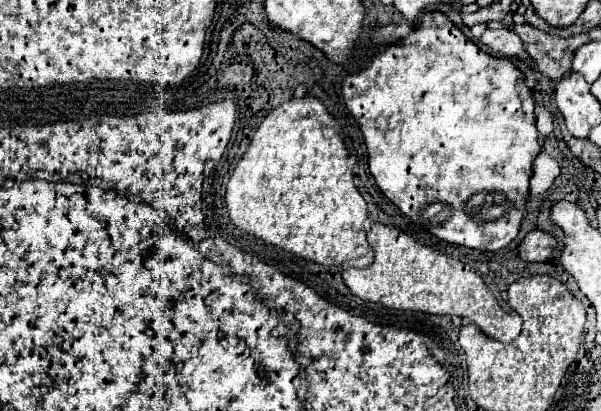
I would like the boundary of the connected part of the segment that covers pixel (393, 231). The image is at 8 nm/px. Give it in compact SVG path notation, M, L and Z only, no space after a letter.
M373 224L367 234L367 242L375 252L375 264L363 270L343 270L343 282L361 300L395 310L463 316L469 318L483 334L499 342L513 342L519 336L521 318L511 308L503 306L493 294L489 294L485 282L461 260L449 258L429 246L423 246L409 234L385 224Z

